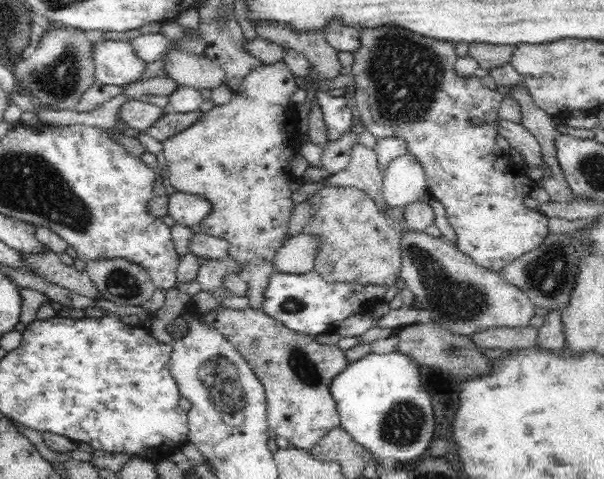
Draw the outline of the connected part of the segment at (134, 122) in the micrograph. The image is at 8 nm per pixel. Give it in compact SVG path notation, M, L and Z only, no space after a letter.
M129 99L121 106L118 121L123 121L127 127L145 132L168 111L170 111L169 108L163 110L152 103L146 103L139 99Z

